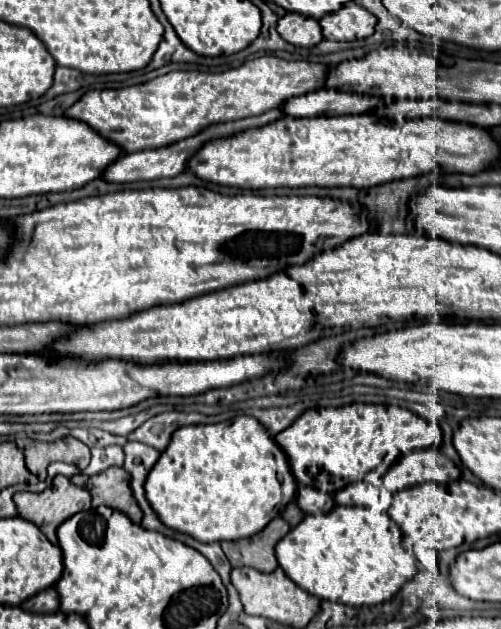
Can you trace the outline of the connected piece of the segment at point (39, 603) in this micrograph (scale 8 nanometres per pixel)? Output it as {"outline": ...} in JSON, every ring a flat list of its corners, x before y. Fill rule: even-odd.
{"outline":[[48,587,46,591,40,591,38,595,30,597,28,601,24,601,22,607,26,611,32,611,32,613,54,613,54,611,60,609,58,591,54,587]]}

